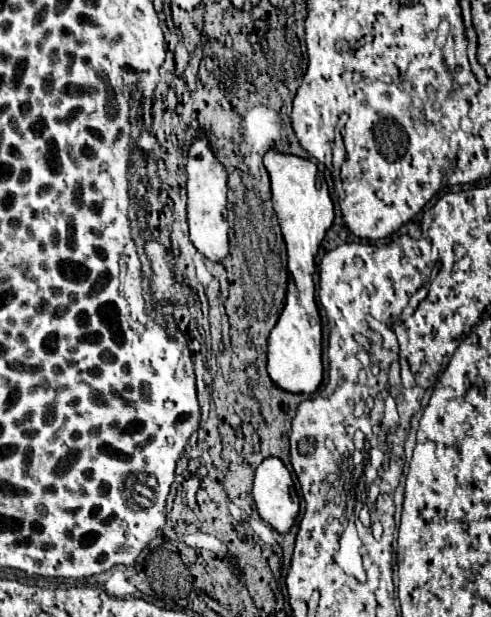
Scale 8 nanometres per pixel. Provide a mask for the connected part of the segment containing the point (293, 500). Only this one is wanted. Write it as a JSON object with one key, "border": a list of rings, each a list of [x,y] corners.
{"border":[[[278,457],[264,459],[254,477],[252,497],[260,517],[278,533],[288,533],[300,509],[290,471]]]}

